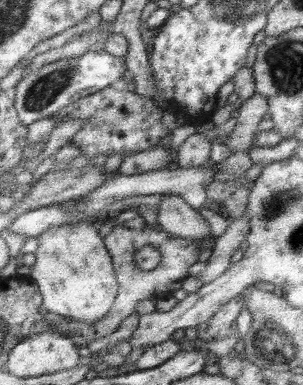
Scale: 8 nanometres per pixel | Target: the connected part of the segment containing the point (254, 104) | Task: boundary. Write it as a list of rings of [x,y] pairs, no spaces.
[[[253,92],[246,100],[243,100],[237,110],[235,127],[221,146],[227,147],[230,155],[236,151],[248,153],[253,145],[254,137],[260,126],[263,125],[263,115],[267,112],[267,100],[258,93]]]

